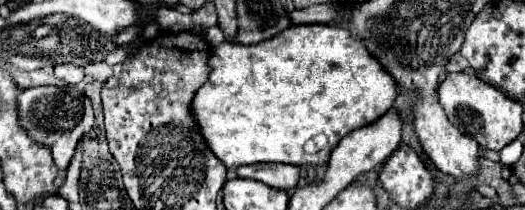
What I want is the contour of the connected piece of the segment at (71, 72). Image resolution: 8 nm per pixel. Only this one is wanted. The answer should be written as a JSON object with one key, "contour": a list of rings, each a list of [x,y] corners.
{"contour":[[[64,63],[64,65],[54,65],[54,75],[66,81],[68,85],[78,85],[84,79],[84,69],[72,63]]]}

